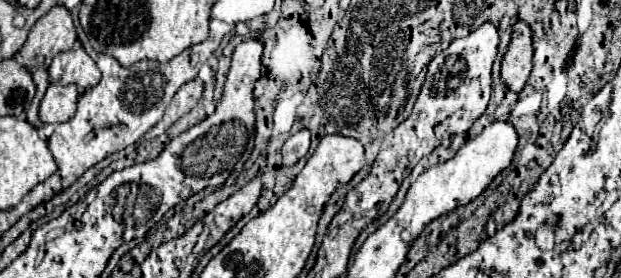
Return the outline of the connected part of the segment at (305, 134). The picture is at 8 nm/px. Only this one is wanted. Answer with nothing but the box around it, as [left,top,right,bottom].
[290,129,310,167]

